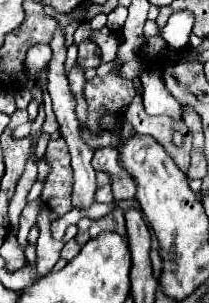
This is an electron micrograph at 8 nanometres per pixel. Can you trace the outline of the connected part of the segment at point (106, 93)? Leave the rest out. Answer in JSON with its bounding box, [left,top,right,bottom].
[83,65,135,135]

